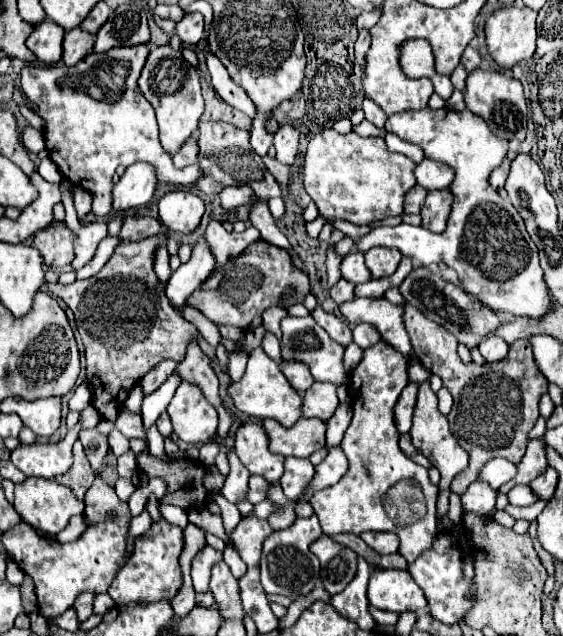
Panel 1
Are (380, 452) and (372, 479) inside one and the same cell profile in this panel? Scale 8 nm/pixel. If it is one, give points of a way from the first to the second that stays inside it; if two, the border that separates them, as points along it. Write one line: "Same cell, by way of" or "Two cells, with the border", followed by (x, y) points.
Same cell, by way of (377, 466)

